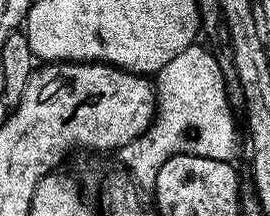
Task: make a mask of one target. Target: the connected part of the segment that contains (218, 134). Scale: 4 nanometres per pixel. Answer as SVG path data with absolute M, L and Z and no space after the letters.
M194 45L183 49L179 57L167 61L155 76L155 94L157 110L153 122L138 139L119 152L120 166L138 188L156 188L159 169L176 155L202 155L224 163L236 160L235 111L225 92L223 75L212 50L204 51L200 45Z

